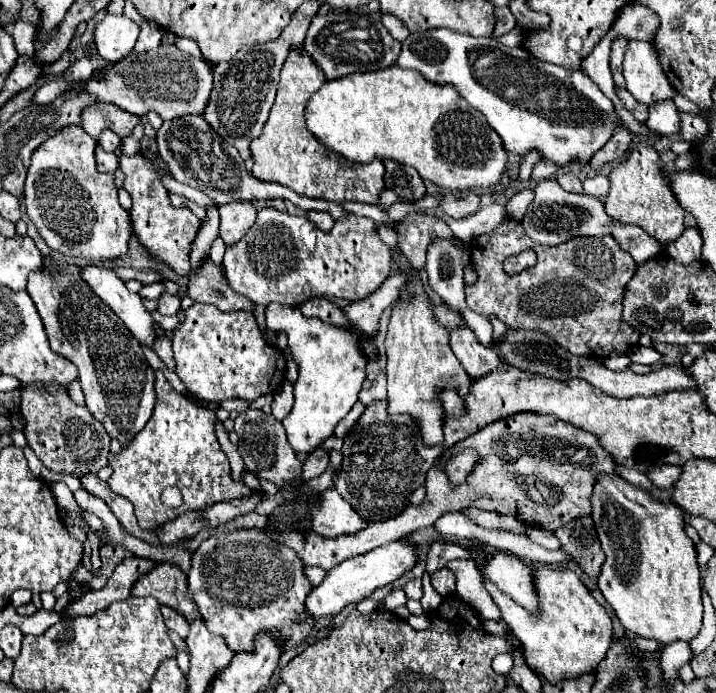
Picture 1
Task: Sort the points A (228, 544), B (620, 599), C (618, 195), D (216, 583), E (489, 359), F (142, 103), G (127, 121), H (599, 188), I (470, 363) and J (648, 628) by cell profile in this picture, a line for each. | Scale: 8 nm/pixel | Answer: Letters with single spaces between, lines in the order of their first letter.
A D
B J
C
E I
F
G
H

